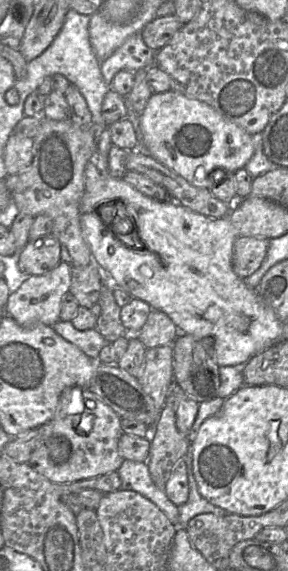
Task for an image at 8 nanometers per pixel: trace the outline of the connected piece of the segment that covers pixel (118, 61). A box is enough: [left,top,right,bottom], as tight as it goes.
[100,33,156,85]

